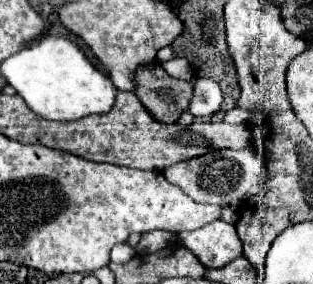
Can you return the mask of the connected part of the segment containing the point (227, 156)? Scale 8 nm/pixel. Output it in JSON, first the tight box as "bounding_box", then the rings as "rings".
{"bounding_box":[163,149,267,205],"rings":[[[215,149],[203,157],[195,157],[189,161],[181,161],[163,171],[165,179],[171,185],[177,185],[187,195],[191,195],[197,203],[213,203],[213,205],[239,205],[249,197],[255,197],[259,189],[267,181],[267,169],[263,159],[253,149]]]}

